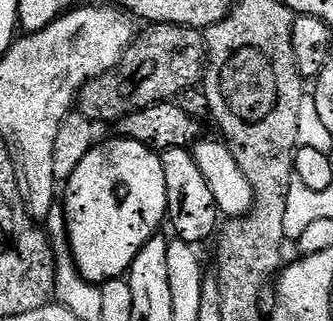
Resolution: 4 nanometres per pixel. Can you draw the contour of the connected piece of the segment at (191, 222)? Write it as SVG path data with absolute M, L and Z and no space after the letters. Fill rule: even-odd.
M190 148L186 149L164 149L161 153L163 159L163 170L165 171L165 191L167 192L167 216L166 220L169 222L171 221L171 229L176 238L178 240L184 241L185 243L189 243L190 245L199 247L202 246L202 241L207 241L216 236L217 230L220 228L221 225L221 214L219 212L219 208L217 207L217 199L213 199L213 191L209 191L209 183L205 183L205 175L201 175L201 167L197 167L197 159L195 158L194 152Z

